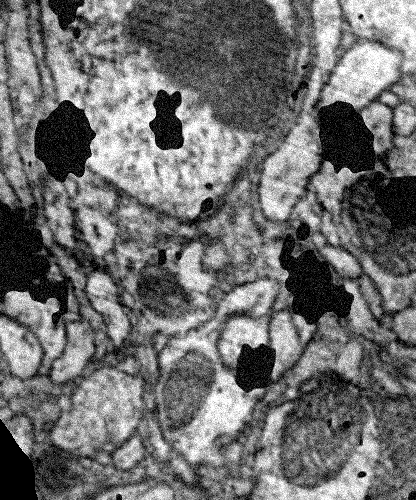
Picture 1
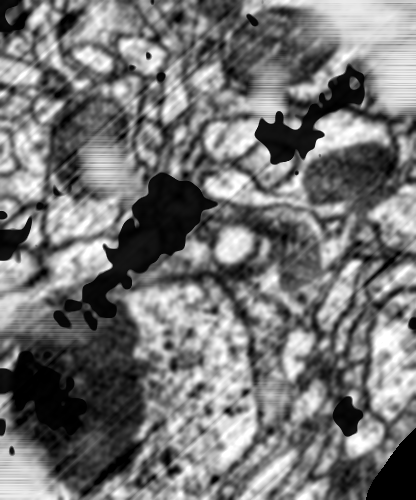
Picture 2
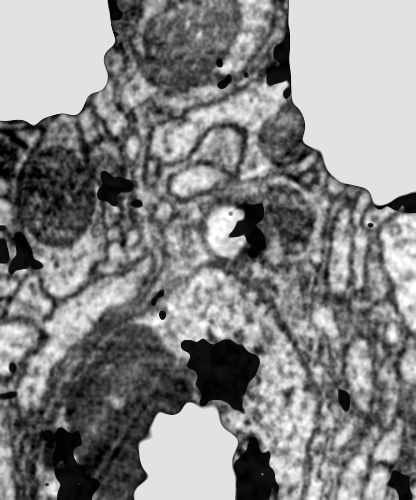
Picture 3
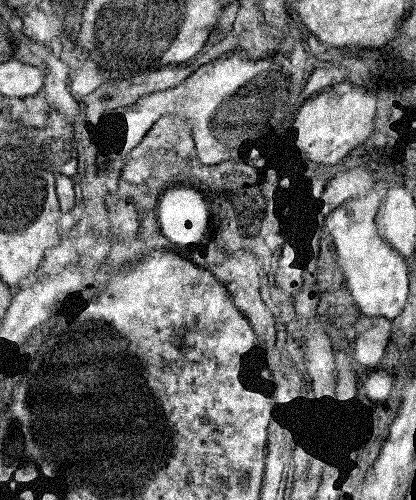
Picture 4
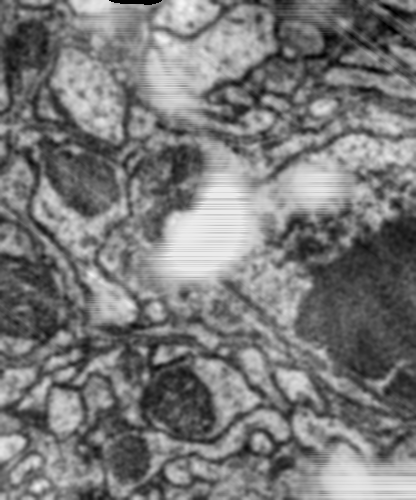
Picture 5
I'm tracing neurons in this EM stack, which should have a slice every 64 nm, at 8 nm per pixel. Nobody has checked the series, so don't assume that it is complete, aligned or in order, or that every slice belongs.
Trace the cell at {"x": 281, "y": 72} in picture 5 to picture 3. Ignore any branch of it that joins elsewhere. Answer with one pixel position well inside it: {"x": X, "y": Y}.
{"x": 382, "y": 313}

